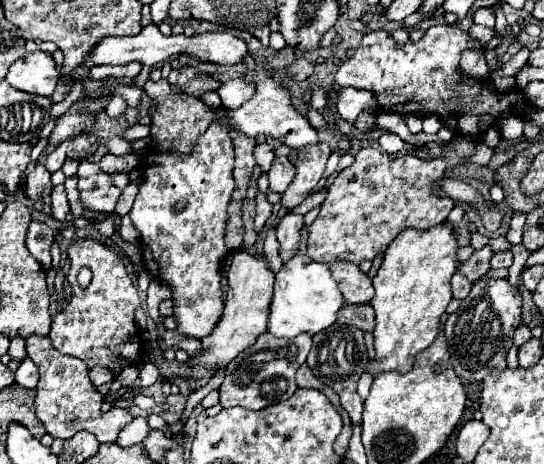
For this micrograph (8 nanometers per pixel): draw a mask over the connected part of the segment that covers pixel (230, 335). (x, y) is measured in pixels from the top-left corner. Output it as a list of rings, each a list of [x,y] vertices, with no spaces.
[[[237,249],[233,253],[231,267],[227,271],[229,289],[225,297],[225,309],[215,323],[215,329],[201,339],[201,351],[197,355],[191,355],[185,363],[179,363],[177,359],[169,361],[163,355],[155,359],[161,375],[167,379],[171,377],[183,377],[183,379],[209,379],[223,371],[229,361],[233,361],[245,347],[255,343],[255,339],[265,333],[267,317],[269,317],[269,303],[271,303],[271,291],[273,291],[273,271],[267,267],[267,261],[263,255],[249,255],[245,249]]]

